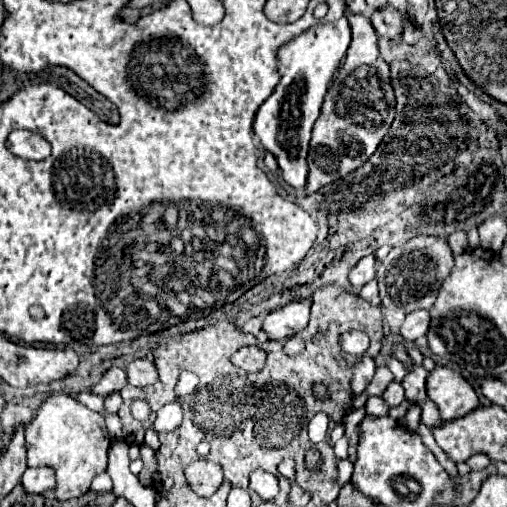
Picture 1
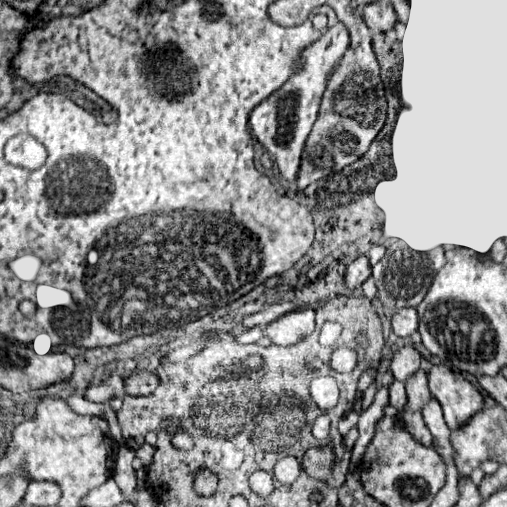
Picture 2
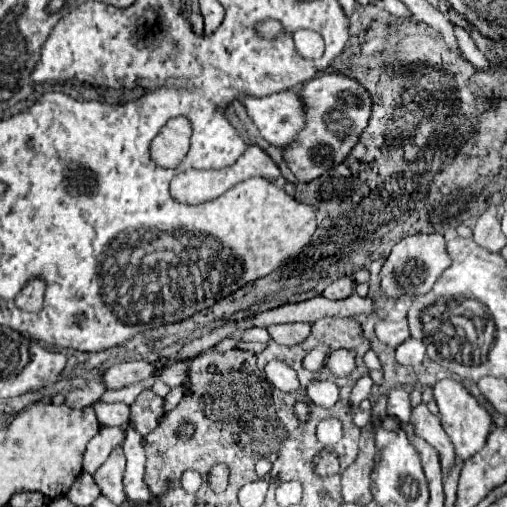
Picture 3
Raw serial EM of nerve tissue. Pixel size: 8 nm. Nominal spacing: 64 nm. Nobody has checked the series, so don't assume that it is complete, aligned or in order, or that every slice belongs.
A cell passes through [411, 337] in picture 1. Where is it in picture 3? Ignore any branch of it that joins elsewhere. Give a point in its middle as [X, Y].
[391, 333]

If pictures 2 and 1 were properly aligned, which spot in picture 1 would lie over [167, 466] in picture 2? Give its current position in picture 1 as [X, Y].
[166, 461]

